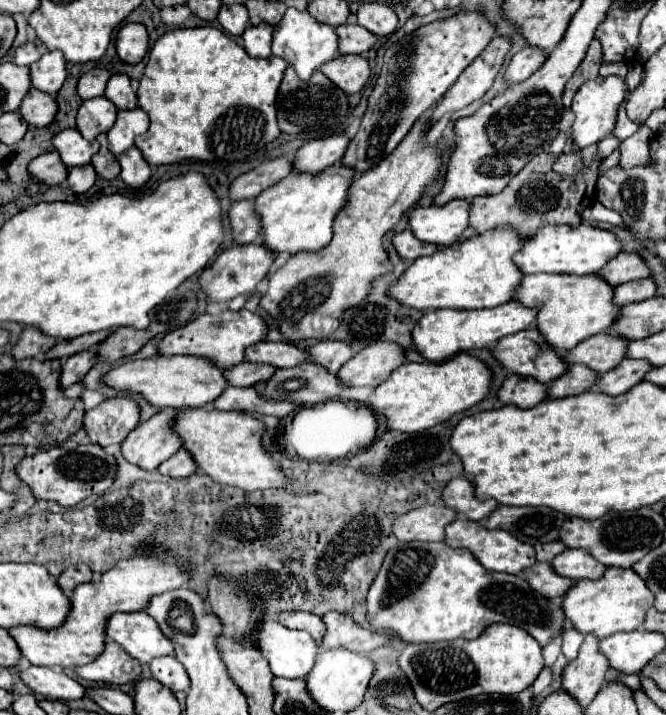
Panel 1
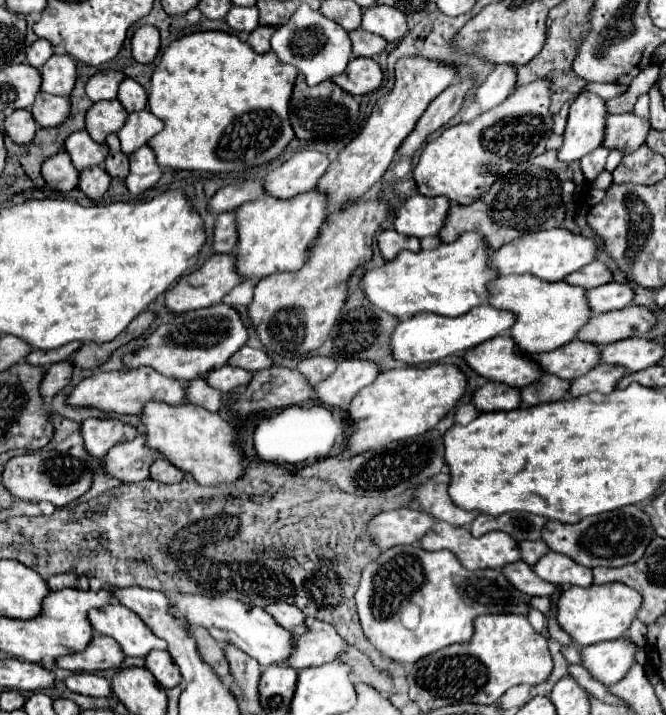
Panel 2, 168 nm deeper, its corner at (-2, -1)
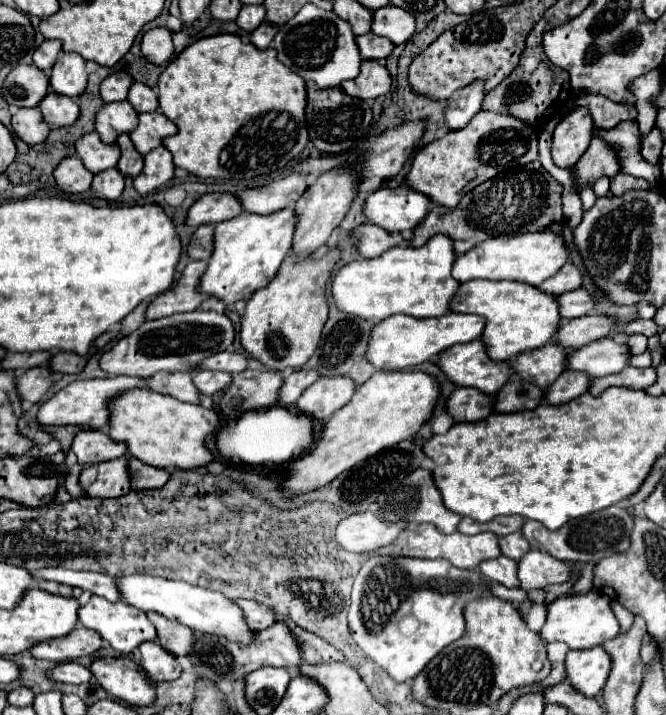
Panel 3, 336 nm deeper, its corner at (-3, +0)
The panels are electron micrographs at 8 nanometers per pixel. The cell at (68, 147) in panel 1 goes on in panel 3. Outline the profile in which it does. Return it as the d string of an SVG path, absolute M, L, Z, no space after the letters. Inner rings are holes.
M93 131L93 133L87 133L83 135L77 143L77 153L79 157L83 159L85 167L91 171L91 173L101 173L105 169L111 169L111 167L117 167L117 161L121 157L121 149L117 143L103 143L99 139L99 133Z

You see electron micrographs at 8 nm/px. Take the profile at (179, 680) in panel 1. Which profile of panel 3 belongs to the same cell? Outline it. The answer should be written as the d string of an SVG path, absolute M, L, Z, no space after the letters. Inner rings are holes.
M145 641L137 647L139 653L139 665L145 669L147 677L157 683L157 681L173 681L181 675L181 665L175 655L159 647L155 641Z

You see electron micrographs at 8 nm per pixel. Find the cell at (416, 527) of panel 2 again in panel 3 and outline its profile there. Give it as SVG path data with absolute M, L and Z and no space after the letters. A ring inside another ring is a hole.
M365 511L343 519L335 529L335 539L347 551L371 553L379 547L391 545L399 531L403 531L403 523L381 519L379 511Z

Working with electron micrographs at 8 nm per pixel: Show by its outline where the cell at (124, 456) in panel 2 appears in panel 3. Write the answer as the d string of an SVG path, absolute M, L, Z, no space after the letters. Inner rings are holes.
M127 457L83 467L83 471L79 475L79 483L81 483L85 495L91 499L127 495L127 491L131 491L131 489L127 483L127 467L123 467L123 459L127 459Z

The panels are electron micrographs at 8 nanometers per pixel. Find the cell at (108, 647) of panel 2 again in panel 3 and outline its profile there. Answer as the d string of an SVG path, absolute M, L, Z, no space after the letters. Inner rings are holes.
M77 625L65 637L35 643L35 647L31 647L29 653L37 659L49 659L53 663L63 663L63 661L73 661L77 657L93 655L101 645L103 641L99 639L95 631Z

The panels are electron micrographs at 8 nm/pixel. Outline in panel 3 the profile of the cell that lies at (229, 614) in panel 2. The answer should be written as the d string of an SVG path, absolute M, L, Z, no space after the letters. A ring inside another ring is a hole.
M129 575L115 579L115 585L119 589L119 597L123 603L131 607L145 607L141 611L155 611L167 619L173 619L177 623L187 625L193 631L201 633L215 633L215 635L227 635L229 639L235 639L237 643L249 643L251 641L251 629L243 621L243 615L235 603L225 599L223 595L215 591L207 591L203 587L193 587L183 581L169 581L159 579L151 575Z

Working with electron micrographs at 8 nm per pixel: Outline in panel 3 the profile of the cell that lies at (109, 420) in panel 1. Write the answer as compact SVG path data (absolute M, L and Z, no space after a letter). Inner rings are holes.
M83 429L75 435L71 451L77 455L77 461L81 465L93 465L93 463L103 463L109 459L123 457L127 453L127 447L115 443L101 431Z

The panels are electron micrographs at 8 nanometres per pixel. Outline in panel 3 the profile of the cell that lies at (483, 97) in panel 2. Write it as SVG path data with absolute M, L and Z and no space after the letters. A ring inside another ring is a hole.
M471 83L471 85L459 89L447 101L447 107L443 111L445 127L449 131L455 131L455 129L461 129L463 125L467 125L473 119L473 115L481 109L483 97L485 97L483 83Z

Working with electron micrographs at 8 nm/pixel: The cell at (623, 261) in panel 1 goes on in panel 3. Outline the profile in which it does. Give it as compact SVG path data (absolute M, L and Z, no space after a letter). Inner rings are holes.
M565 263L553 277L545 279L539 285L539 291L541 289L559 289L559 291L547 291L547 293L549 295L561 295L565 291L573 291L579 287L581 287L581 273L577 271L577 267L573 263Z

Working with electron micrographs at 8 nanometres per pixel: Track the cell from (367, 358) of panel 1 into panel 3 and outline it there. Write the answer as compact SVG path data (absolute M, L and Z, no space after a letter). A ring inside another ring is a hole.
M319 377L297 399L297 409L313 419L325 421L353 397L353 391L355 391L355 383L351 383L351 379Z

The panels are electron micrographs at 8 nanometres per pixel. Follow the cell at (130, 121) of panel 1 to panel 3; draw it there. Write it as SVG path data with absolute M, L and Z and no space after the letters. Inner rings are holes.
M155 111L155 113L139 115L139 127L131 133L131 139L135 143L135 149L147 155L155 147L159 147L165 137L175 133L177 133L177 125L171 119L167 119L161 111Z

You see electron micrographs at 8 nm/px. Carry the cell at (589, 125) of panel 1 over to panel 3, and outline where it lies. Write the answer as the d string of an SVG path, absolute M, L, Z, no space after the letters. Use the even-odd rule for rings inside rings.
M573 109L567 117L563 117L555 131L553 131L553 137L551 137L551 157L553 157L553 163L561 169L571 169L577 159L587 151L591 139L593 139L593 119L587 115L587 109Z

